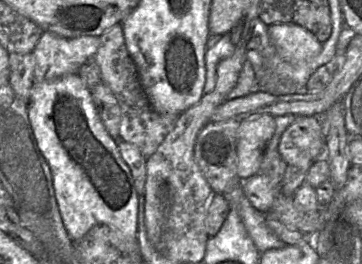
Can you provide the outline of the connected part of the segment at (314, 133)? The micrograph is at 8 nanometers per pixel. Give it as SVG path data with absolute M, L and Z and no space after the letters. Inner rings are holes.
M298 116L283 132L278 146L282 159L290 167L310 167L321 156L325 156L326 137L319 116Z

